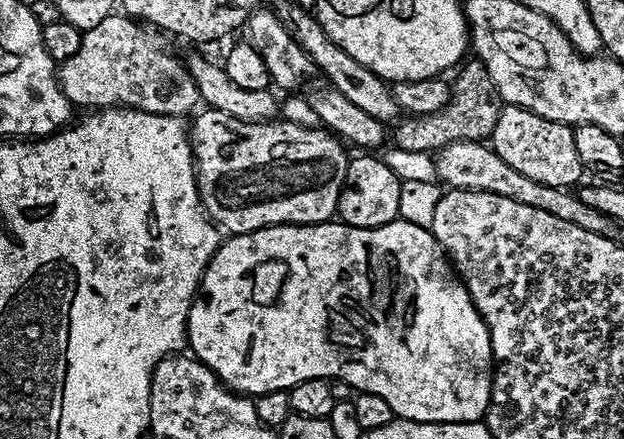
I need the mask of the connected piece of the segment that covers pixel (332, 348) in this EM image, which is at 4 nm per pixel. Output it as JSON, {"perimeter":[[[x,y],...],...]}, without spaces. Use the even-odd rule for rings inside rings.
{"perimeter":[[[340,220],[264,226],[261,230],[226,237],[213,253],[213,259],[201,278],[199,293],[189,309],[187,346],[192,357],[211,368],[222,384],[238,394],[256,396],[289,390],[295,384],[312,378],[337,379],[346,381],[354,391],[383,396],[383,400],[391,404],[393,415],[406,422],[480,422],[489,410],[489,398],[493,394],[495,363],[491,336],[487,324],[481,319],[481,313],[471,300],[469,289],[455,273],[432,229],[400,220],[388,222],[379,228],[355,228]]]}

